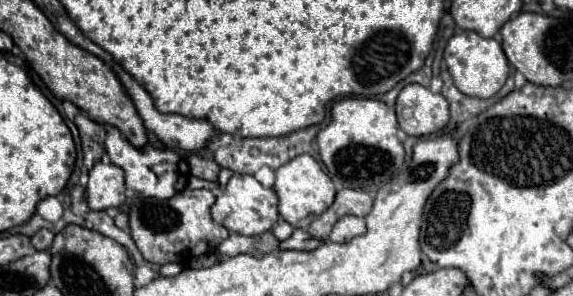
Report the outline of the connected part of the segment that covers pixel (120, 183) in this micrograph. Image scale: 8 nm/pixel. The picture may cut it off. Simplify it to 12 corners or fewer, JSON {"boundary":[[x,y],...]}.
{"boundary":[[97,163],[89,171],[93,211],[125,203],[123,169]]}

